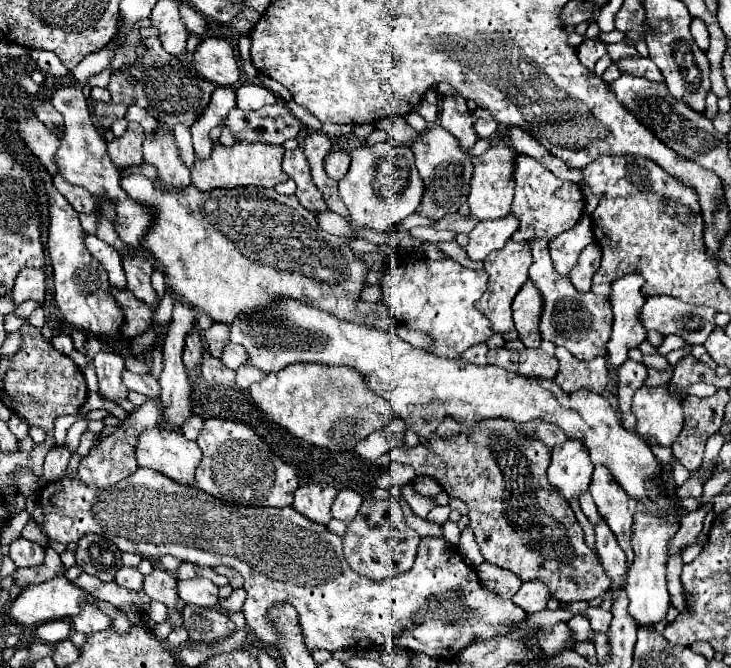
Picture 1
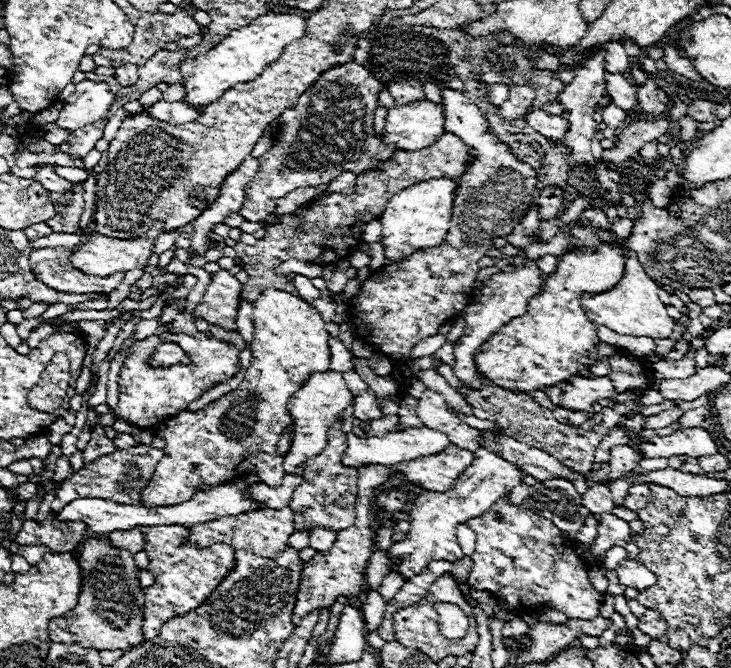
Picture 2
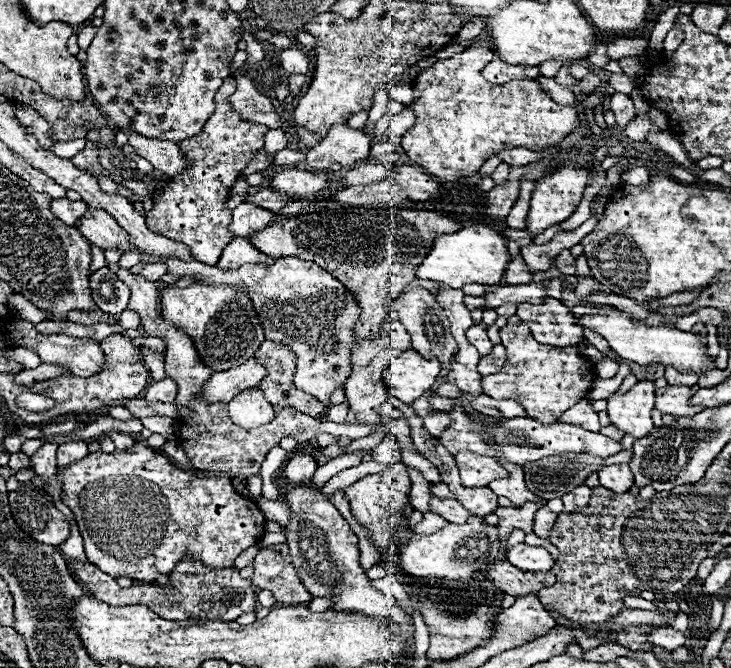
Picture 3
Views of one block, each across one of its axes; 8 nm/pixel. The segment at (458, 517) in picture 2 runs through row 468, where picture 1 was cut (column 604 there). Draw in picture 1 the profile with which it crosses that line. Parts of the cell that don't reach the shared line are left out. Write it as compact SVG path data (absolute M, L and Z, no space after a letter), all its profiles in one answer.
M606 466L594 468L590 494L598 506L598 512L606 520L608 528L614 532L620 548L626 552L628 564L630 564L632 518L634 518L634 512L638 512L638 500L624 492L624 488L614 480L614 476Z

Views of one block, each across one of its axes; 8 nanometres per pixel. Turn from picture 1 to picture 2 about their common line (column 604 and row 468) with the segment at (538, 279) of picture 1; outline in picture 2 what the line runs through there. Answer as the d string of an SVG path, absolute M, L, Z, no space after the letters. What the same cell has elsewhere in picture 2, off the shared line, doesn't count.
M336 420L336 424L328 430L328 444L320 456L314 456L306 460L306 464L298 466L298 474L302 476L302 484L294 490L290 508L294 512L296 530L302 528L332 528L336 532L346 530L354 524L354 502L358 494L358 470L356 468L344 468L340 458L346 450L346 434L340 430L342 422Z

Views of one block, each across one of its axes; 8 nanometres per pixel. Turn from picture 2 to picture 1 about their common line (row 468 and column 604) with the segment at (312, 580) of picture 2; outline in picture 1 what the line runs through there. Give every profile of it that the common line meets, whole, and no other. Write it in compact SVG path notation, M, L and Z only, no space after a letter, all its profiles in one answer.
M556 348L556 358L560 362L558 376L554 382L562 386L562 390L580 390L588 388L601 395L608 384L608 362L606 358L596 358L592 362L582 362L574 358L566 348Z

